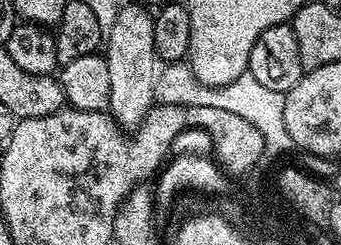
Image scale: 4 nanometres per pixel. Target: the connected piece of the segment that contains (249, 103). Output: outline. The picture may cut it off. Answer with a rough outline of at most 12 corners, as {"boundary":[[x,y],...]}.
{"boundary":[[188,61],[158,71],[154,101],[216,106],[251,122],[270,157],[294,147],[285,93],[249,73],[227,86]]}

